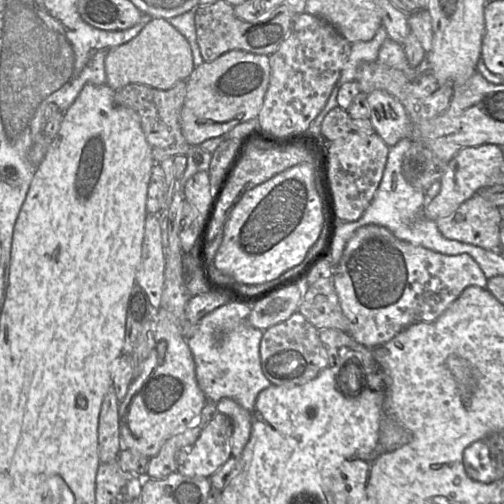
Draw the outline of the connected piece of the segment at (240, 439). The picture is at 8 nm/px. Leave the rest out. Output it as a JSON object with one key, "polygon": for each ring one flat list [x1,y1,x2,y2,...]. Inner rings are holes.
{"polygon":[[222,399,216,404,218,413,228,416,233,423,233,434,231,438,232,457,240,458,248,443,252,430,252,412,243,408,232,399]]}

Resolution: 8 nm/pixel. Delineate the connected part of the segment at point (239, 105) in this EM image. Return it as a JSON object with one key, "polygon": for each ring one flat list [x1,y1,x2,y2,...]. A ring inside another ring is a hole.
{"polygon":[[242,50,228,51,211,62,194,68,180,112,186,141,200,146,207,139,226,135,236,125,257,119,270,79,270,58]]}

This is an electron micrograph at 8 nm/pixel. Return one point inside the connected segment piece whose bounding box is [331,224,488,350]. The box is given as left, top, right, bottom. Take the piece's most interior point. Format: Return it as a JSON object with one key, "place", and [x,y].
{"place":[385,285]}

